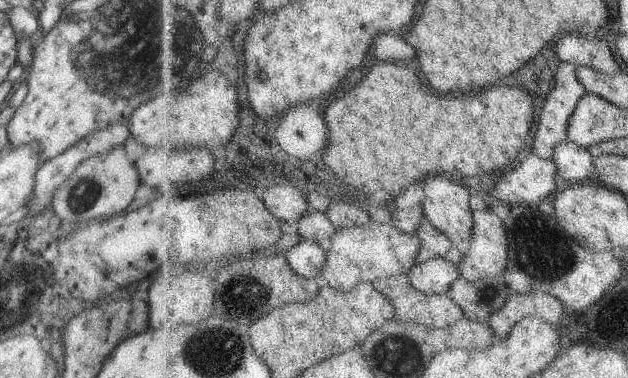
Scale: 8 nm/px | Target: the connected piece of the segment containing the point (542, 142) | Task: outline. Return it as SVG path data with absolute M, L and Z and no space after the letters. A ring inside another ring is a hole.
M564 63L557 75L556 87L548 98L546 108L541 116L541 123L535 142L533 143L533 152L546 159L553 159L556 154L556 148L563 142L568 142L568 134L571 127L573 115L576 114L577 107L581 100L587 95L588 88L579 76L579 67L575 63Z

